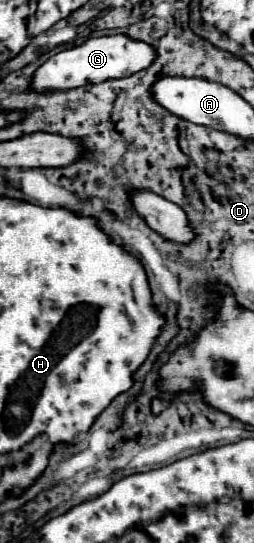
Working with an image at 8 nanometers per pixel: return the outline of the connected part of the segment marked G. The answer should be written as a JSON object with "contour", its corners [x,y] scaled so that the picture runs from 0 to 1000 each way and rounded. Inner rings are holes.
{"contour":[[[425,64],[425,68],[378,68],[339,72],[323,83],[276,87],[260,94],[236,94],[205,101],[142,134],[126,145],[134,168],[205,168],[205,164],[291,164],[346,153],[402,153],[425,145],[504,142],[559,127],[583,127],[614,109],[614,90],[591,79],[520,72],[504,64]]]}

